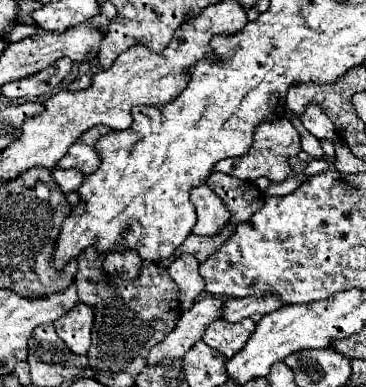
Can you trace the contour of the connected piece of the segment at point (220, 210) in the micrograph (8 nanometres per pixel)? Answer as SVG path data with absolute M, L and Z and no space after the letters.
M207 184L193 190L191 200L197 212L197 224L193 228L193 234L213 236L221 228L225 228L225 220L229 220L229 210L217 200L217 196L213 196L213 190L209 190Z

